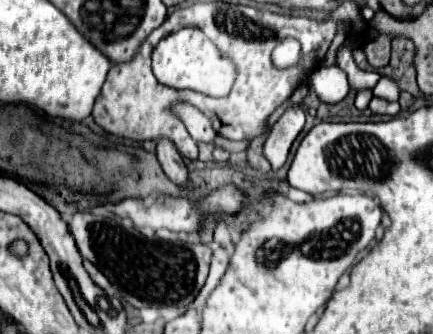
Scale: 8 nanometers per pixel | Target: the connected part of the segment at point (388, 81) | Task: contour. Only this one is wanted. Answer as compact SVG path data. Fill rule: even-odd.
M382 76L382 78L378 80L378 84L374 86L374 96L382 96L382 98L386 98L386 100L398 100L398 96L400 96L400 86L398 86L398 82L396 82L394 78Z

